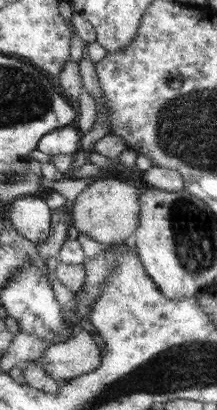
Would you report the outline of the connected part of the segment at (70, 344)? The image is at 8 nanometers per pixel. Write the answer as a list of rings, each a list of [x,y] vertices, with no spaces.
[[[80,330],[68,340],[52,343],[38,363],[58,382],[68,382],[99,369],[102,348],[91,335]]]

